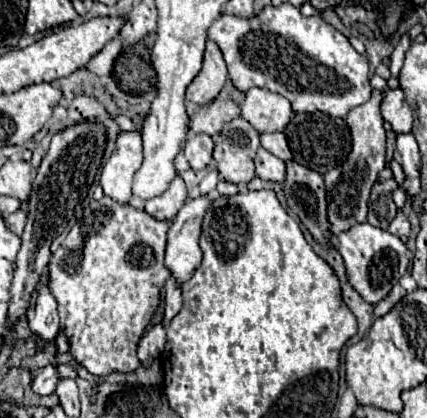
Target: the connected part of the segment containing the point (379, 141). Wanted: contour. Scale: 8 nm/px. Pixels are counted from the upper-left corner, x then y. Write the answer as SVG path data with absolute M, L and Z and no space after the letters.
M372 90L372 96L366 104L348 112L346 124L348 124L350 136L352 136L350 156L346 158L344 164L340 164L338 168L332 168L330 172L324 174L328 216L330 216L334 234L344 232L358 222L366 222L370 190L372 190L374 182L378 180L378 174L386 166L386 136L384 136L384 126L382 126L384 118L380 114L380 102L382 102L382 92Z

